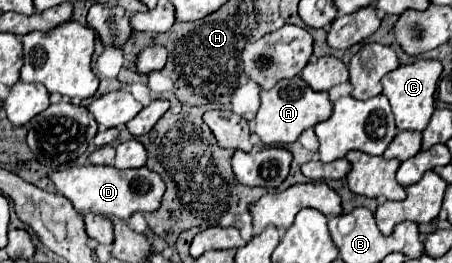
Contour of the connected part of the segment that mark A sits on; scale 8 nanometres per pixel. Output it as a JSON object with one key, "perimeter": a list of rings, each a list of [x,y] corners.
{"perimeter":[[[301,76],[279,80],[273,90],[261,90],[261,108],[255,116],[255,134],[261,138],[263,144],[289,144],[299,138],[305,128],[311,128],[323,120],[327,120],[333,112],[327,92],[315,92],[309,88]]]}

